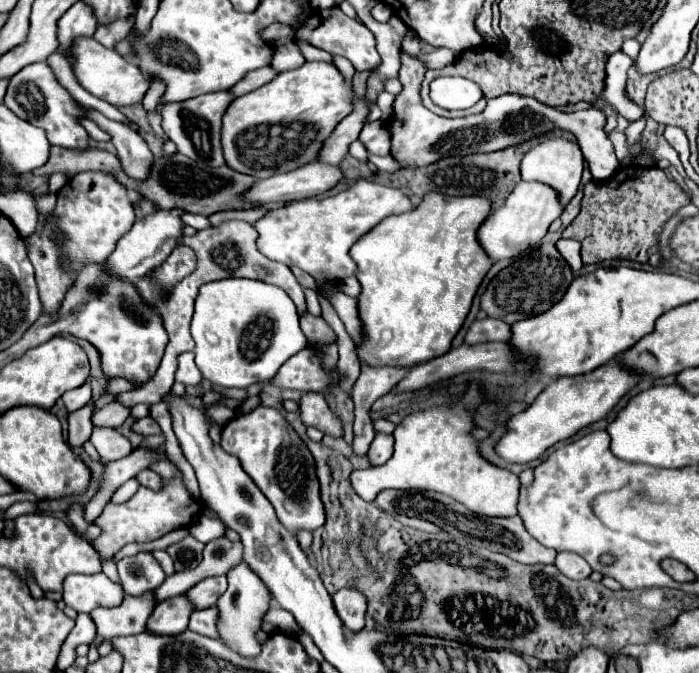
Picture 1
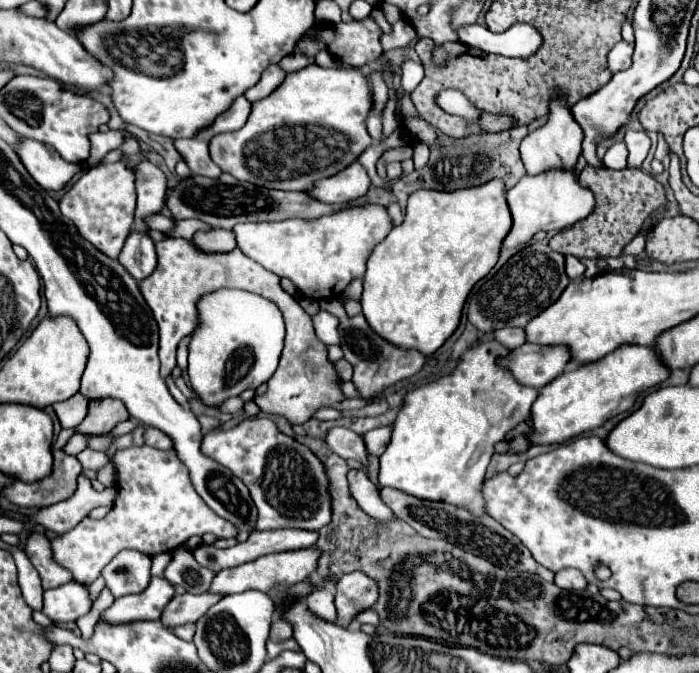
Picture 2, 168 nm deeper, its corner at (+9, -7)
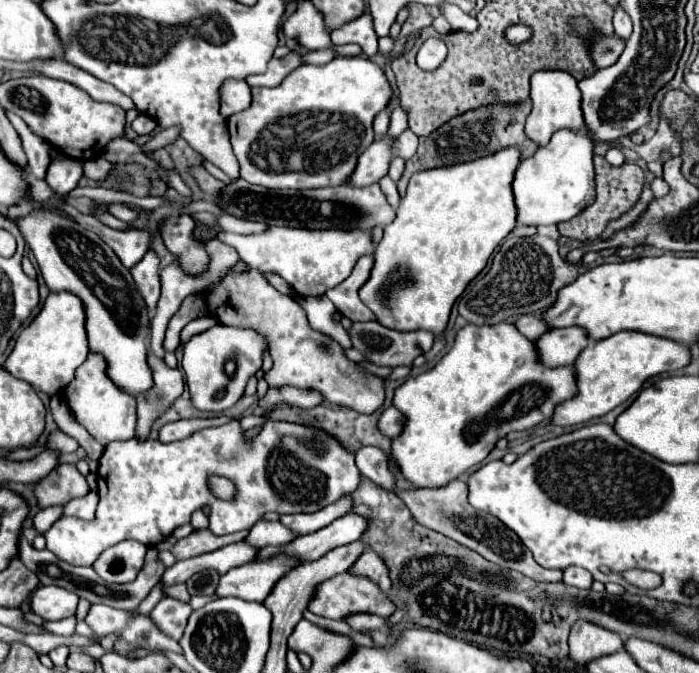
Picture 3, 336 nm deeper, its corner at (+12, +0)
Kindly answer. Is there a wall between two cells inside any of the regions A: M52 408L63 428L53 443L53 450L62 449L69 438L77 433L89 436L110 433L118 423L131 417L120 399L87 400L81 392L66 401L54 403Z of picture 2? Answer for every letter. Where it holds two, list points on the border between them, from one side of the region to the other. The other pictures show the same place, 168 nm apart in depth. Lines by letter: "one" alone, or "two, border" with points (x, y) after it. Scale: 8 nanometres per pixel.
A: two, border (89, 400), (86, 413), (82, 419), (74, 426), (63, 429)

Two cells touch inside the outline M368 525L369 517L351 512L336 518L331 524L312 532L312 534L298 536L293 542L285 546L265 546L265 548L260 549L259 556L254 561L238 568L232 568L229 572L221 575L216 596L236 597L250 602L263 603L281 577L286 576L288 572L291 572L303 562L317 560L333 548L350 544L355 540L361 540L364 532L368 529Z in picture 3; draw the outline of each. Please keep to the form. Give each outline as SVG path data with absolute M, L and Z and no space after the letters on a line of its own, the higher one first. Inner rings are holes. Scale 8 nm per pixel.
M351 512L336 518L331 524L312 532L312 534L298 536L293 542L285 546L265 546L265 548L260 549L257 558L284 552L299 557L301 563L317 560L333 548L361 540L364 532L368 529L368 525L369 517Z
M284 552L257 558L221 575L216 596L263 603L278 580L299 564L301 564L299 557Z

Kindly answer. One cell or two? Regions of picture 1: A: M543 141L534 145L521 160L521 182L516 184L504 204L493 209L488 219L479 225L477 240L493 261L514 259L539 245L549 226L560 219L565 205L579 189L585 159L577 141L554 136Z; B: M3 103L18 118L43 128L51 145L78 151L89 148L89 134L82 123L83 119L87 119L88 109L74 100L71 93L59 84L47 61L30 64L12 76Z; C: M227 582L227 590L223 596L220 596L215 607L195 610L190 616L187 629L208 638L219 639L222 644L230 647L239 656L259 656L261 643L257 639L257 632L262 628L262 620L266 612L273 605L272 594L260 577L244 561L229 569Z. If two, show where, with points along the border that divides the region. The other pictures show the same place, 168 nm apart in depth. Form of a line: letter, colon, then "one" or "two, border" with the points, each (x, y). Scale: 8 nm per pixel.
A: two, border (521, 181), (535, 180), (546, 183), (557, 192), (559, 200), (564, 205)
B: one
C: two, border (215, 607), (216, 623), (217, 638)

